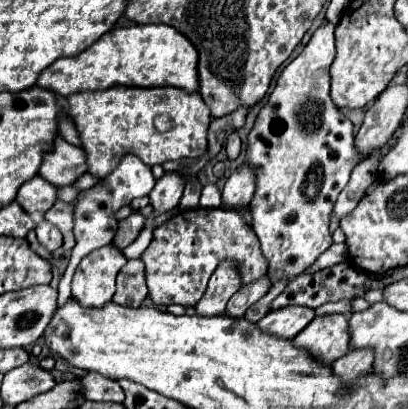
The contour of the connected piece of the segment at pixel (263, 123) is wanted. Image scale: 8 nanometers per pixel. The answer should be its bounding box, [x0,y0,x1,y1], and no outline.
[245,19,381,283]

